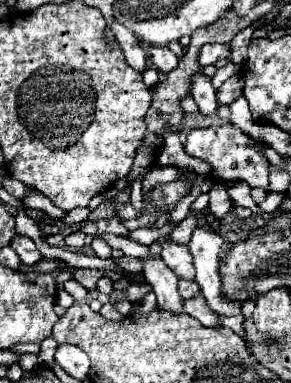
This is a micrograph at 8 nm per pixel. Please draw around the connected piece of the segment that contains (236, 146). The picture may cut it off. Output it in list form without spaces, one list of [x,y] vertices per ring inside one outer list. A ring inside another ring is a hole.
[[[228,123],[222,127],[206,127],[206,129],[192,129],[186,137],[184,151],[196,159],[206,161],[212,171],[210,177],[216,179],[216,183],[234,183],[234,181],[246,181],[250,187],[262,187],[268,191],[268,161],[258,153],[256,149],[258,141],[242,133],[236,125]]]

